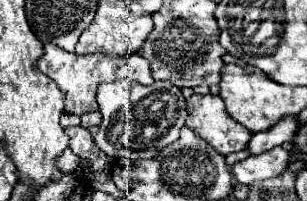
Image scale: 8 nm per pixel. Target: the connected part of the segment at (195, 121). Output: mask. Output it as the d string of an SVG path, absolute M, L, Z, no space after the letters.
M191 95L187 113L187 127L221 155L245 149L251 139L249 129L227 117L225 105L217 95Z

